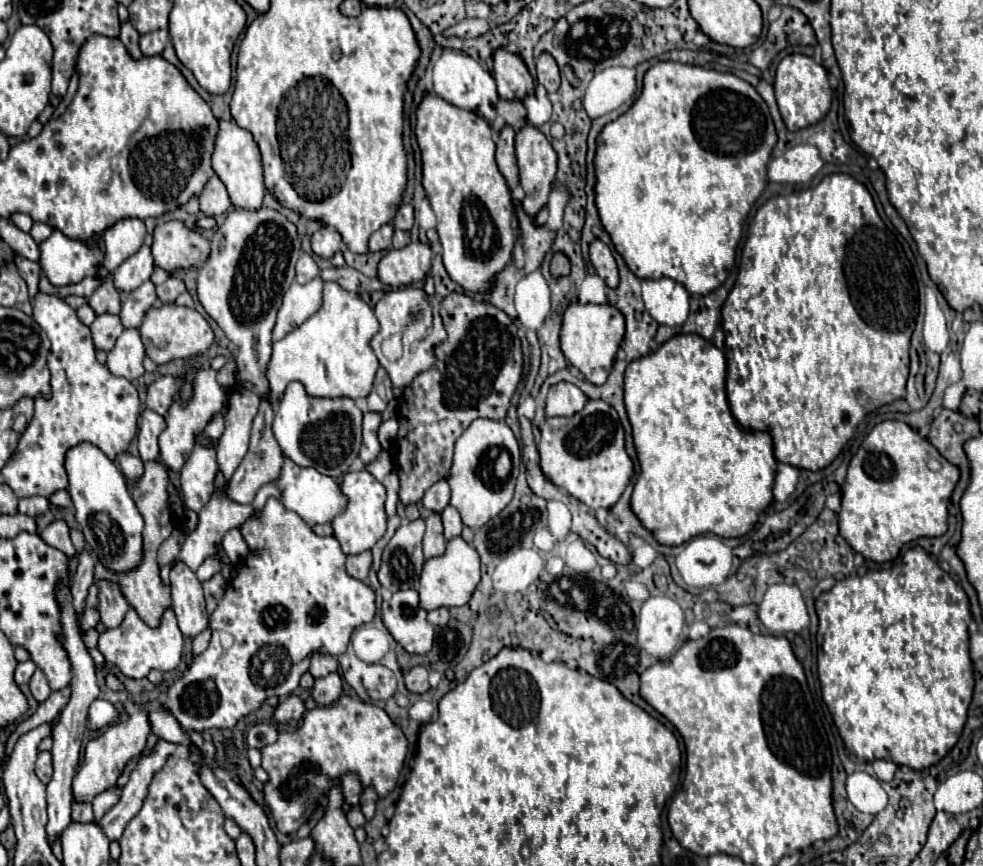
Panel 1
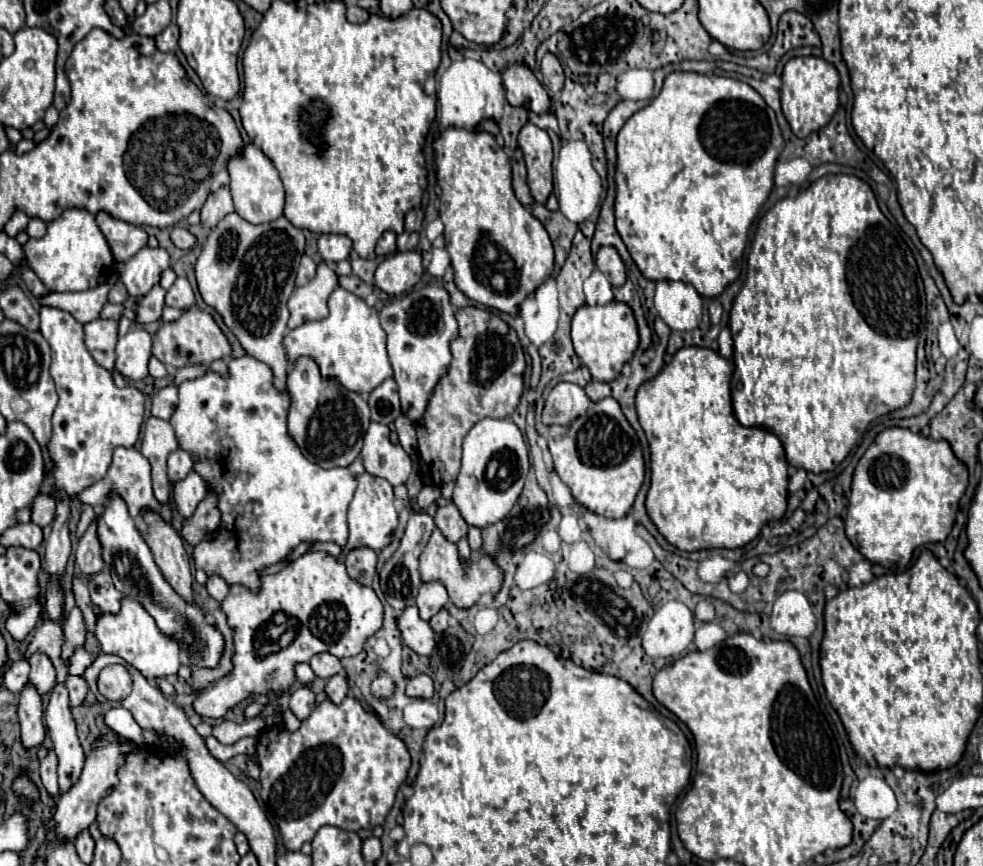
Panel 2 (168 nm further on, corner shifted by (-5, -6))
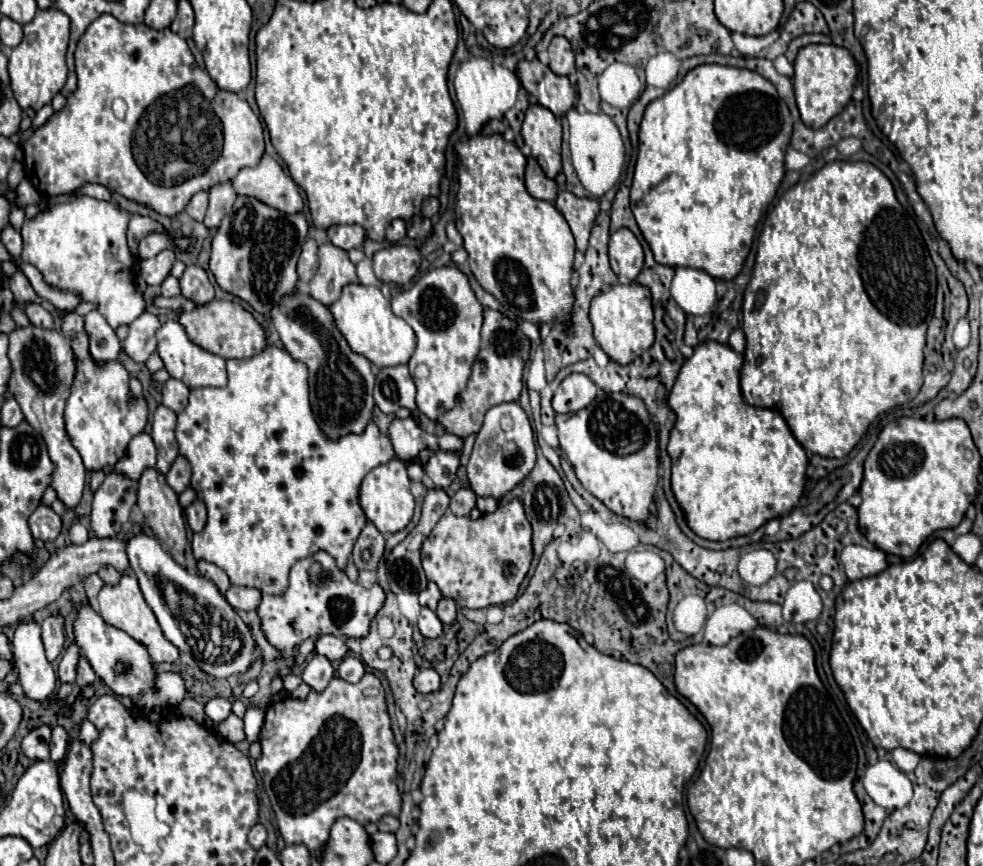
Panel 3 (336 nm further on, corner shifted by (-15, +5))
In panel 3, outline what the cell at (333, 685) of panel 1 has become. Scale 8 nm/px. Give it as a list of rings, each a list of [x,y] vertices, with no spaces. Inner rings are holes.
[[[346,656],[338,666],[338,676],[346,682],[358,682],[364,676],[364,662],[356,656]]]

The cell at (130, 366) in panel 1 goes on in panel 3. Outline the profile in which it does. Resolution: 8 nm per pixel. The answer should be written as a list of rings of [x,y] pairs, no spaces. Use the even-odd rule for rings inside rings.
[[[144,312],[128,328],[130,328],[130,332],[128,332],[128,338],[124,340],[124,352],[136,362],[146,362],[148,356],[156,350],[154,334],[160,328],[158,316]]]

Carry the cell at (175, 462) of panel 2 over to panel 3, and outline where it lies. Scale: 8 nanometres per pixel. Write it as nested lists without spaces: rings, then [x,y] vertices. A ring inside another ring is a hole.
[[[178,456],[176,462],[172,464],[170,472],[166,474],[166,480],[174,488],[174,492],[180,494],[180,492],[184,492],[190,486],[190,476],[192,476],[192,470],[190,470],[188,460],[184,460],[182,456]]]

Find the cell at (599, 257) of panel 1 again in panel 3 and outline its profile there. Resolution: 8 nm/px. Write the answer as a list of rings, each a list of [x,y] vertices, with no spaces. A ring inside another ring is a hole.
[[[620,228],[610,236],[610,266],[612,266],[616,276],[626,276],[628,280],[636,280],[636,276],[640,274],[640,270],[644,266],[642,244],[638,242],[638,238],[628,228]]]

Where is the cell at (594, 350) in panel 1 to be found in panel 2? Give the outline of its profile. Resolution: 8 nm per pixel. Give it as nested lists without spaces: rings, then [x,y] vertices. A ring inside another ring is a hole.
[[[612,301],[608,305],[582,305],[572,319],[572,343],[582,365],[590,369],[594,381],[610,383],[622,371],[622,365],[630,361],[638,347],[638,327],[634,313],[626,303]]]

